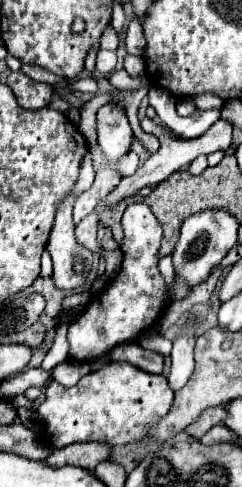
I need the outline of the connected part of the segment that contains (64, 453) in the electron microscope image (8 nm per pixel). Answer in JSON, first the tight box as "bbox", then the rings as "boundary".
{"bbox":[45,442,111,470],"boundary":[[[89,442],[89,444],[75,444],[55,450],[45,462],[53,468],[71,464],[93,470],[101,460],[107,460],[109,456],[111,456],[111,446],[99,446],[99,442]]]}

